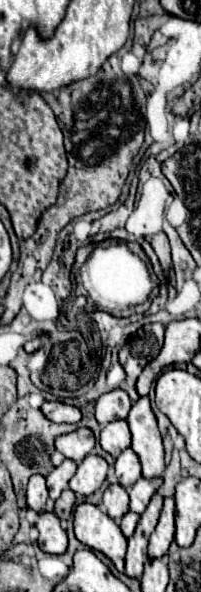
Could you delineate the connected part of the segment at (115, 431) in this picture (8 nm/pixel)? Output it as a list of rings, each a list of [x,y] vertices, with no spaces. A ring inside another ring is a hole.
[[[111,421],[111,423],[107,423],[101,429],[99,443],[109,455],[119,457],[119,453],[129,447],[129,425],[127,425],[127,421]]]

